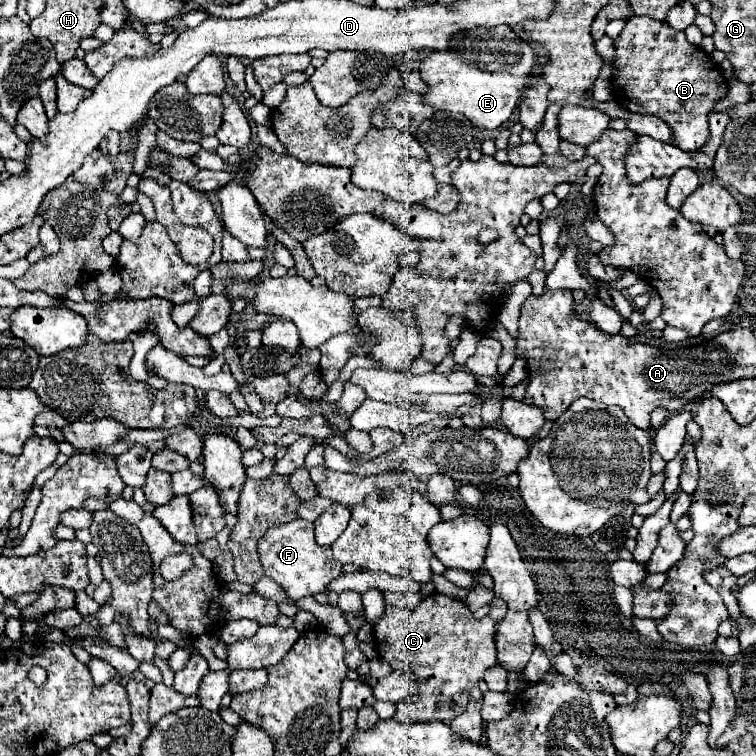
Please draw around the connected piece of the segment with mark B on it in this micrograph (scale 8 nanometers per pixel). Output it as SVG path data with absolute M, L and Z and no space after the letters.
M649 16L629 18L627 26L623 28L621 36L613 42L613 46L615 46L615 58L613 58L611 86L615 92L615 100L623 104L629 112L653 114L663 122L667 122L667 126L671 128L673 144L679 146L683 152L699 150L709 136L707 116L713 104L721 100L729 90L721 68L699 46L689 44L683 32L677 32L675 28L661 24L659 20L653 20Z

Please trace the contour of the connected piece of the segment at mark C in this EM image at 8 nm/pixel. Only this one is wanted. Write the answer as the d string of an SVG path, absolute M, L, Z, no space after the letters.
M433 592L413 610L393 608L387 604L385 616L373 626L373 642L381 660L393 670L411 676L417 684L417 694L397 704L395 718L399 722L429 722L439 720L449 724L467 708L467 694L475 688L487 668L497 664L495 632L499 620L507 614L507 604L493 598L491 612L475 620L471 610L455 598Z

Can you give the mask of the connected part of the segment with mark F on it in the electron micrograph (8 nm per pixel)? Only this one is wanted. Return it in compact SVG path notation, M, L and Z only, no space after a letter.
M295 518L285 524L271 526L265 536L259 540L259 562L263 566L263 574L275 580L287 594L289 600L299 600L305 596L315 596L325 592L329 582L343 574L343 566L335 564L331 546L319 546L313 534L313 522L303 518Z

